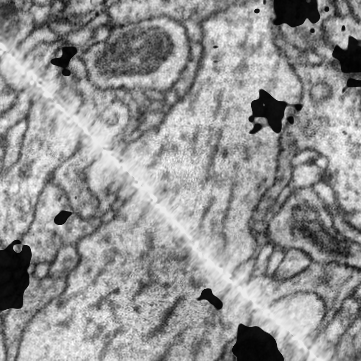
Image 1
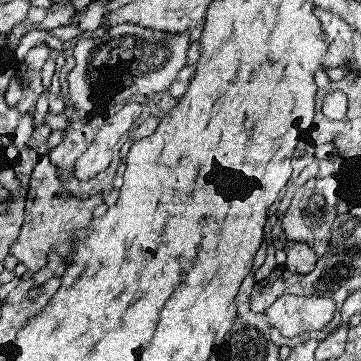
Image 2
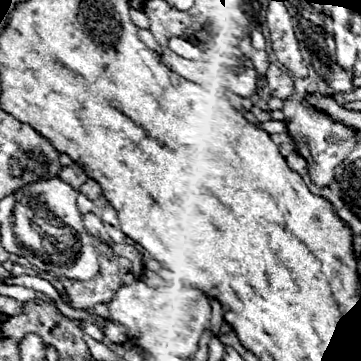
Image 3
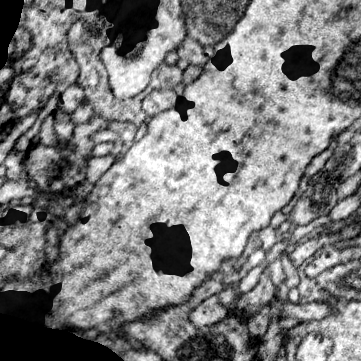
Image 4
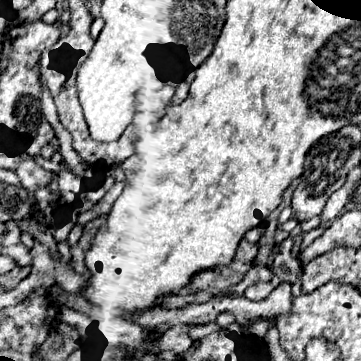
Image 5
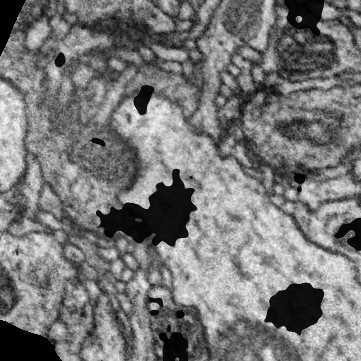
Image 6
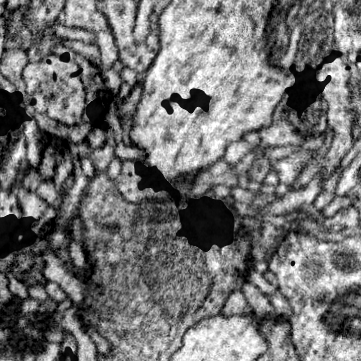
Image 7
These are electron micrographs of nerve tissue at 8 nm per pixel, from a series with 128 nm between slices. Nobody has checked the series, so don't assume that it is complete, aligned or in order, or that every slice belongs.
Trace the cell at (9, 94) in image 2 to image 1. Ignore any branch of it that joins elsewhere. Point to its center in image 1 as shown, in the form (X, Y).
(13, 141)

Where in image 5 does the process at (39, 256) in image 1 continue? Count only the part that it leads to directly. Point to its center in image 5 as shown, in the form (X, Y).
(30, 175)

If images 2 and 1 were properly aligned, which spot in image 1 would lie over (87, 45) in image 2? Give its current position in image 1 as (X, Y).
(82, 43)

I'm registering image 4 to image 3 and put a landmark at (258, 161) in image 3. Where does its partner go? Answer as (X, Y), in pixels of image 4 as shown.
(228, 239)

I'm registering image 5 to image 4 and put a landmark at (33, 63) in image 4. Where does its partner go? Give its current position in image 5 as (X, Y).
(3, 106)

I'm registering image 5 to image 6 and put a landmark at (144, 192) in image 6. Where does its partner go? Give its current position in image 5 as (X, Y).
(207, 226)

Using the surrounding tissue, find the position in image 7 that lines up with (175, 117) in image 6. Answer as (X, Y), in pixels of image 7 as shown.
(112, 222)

